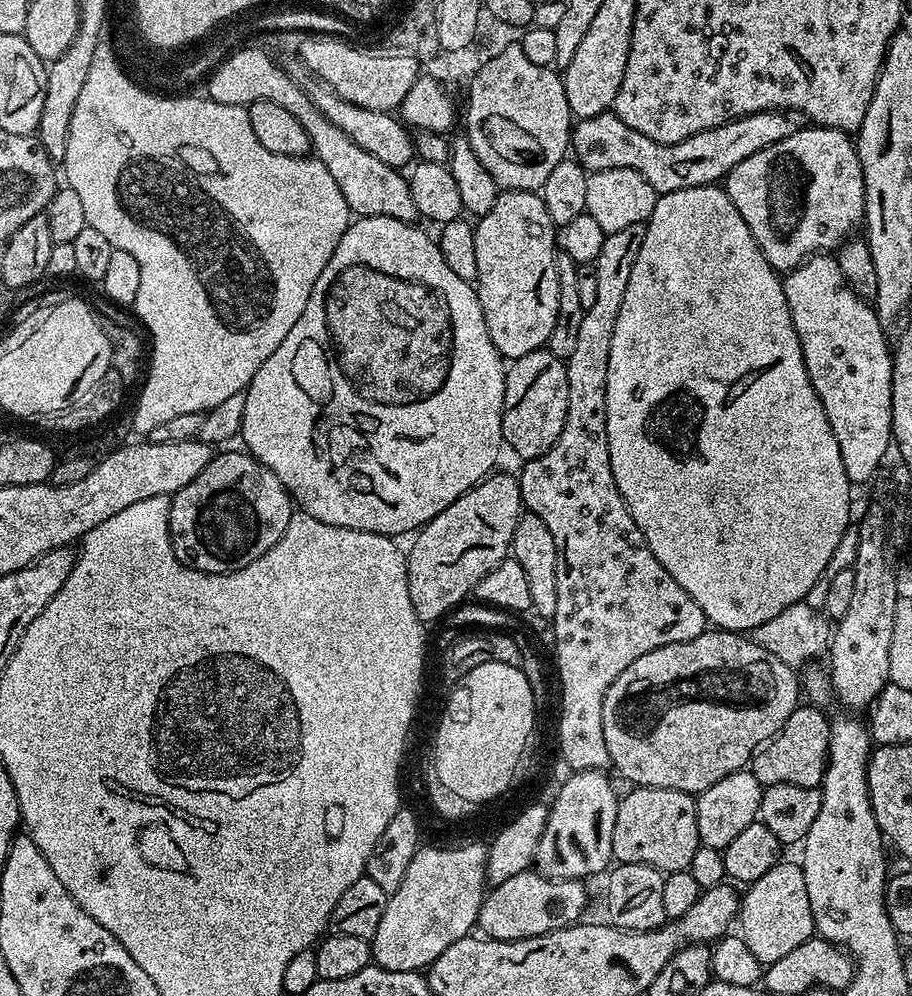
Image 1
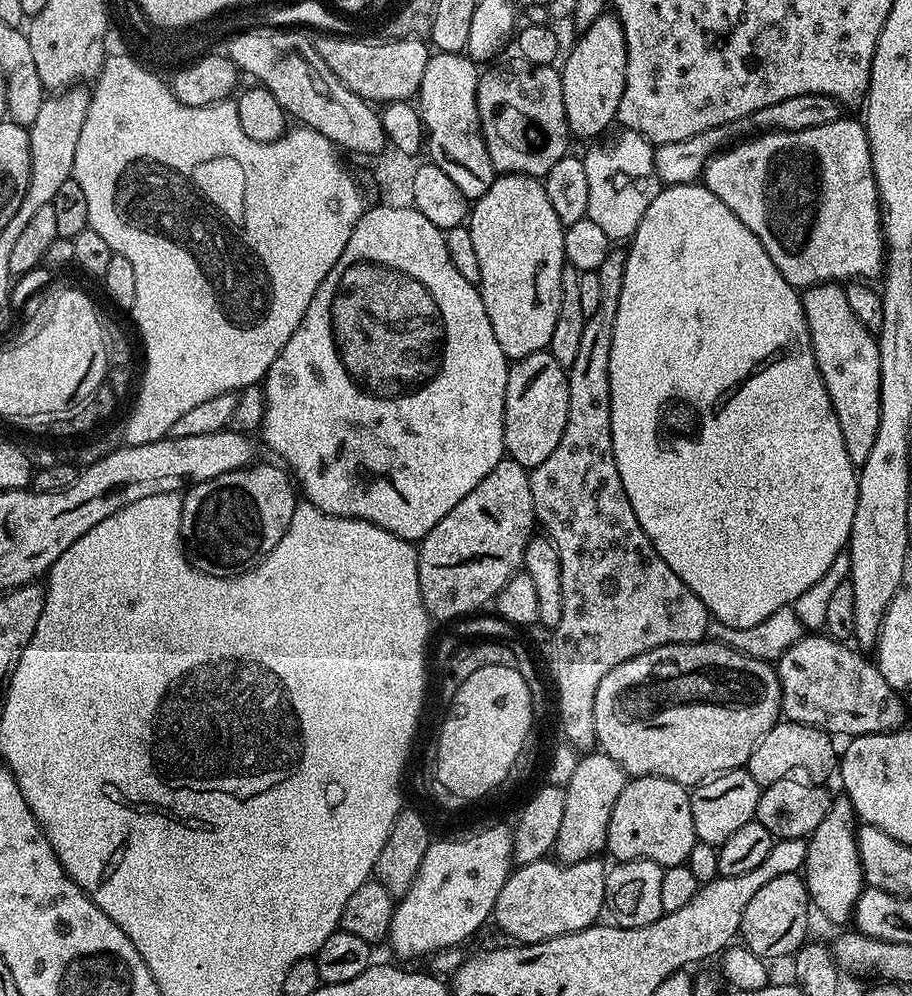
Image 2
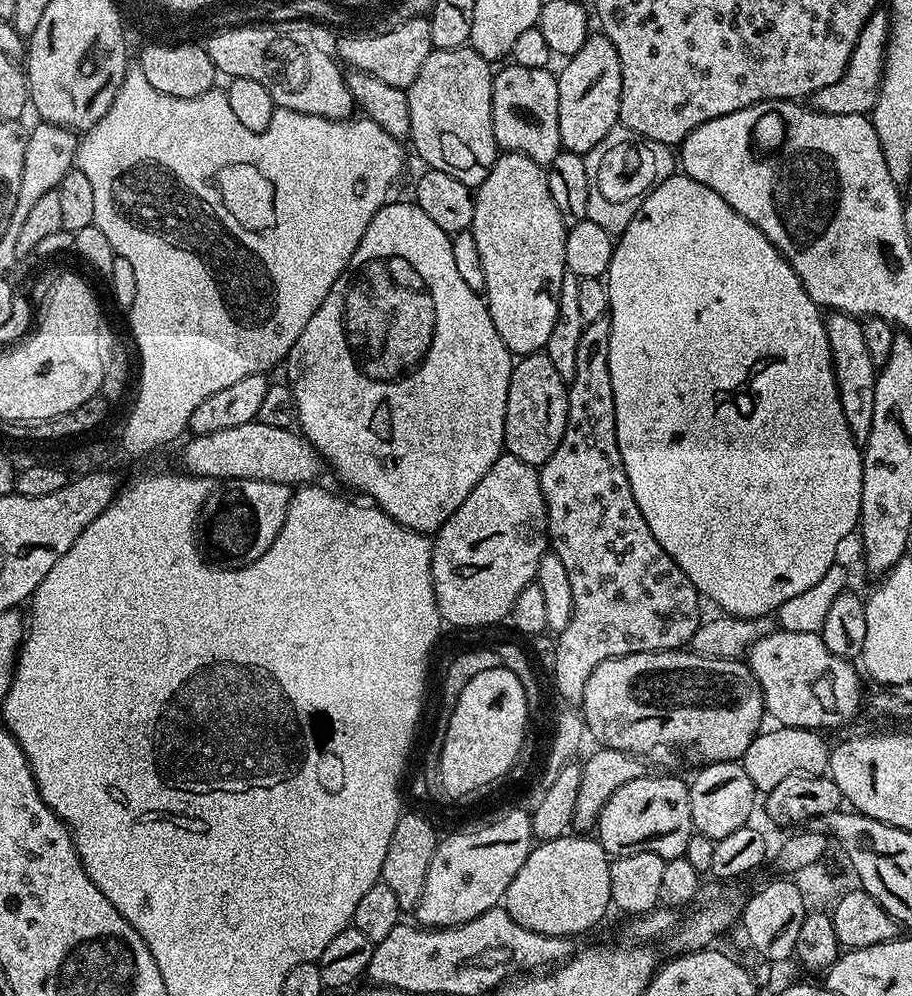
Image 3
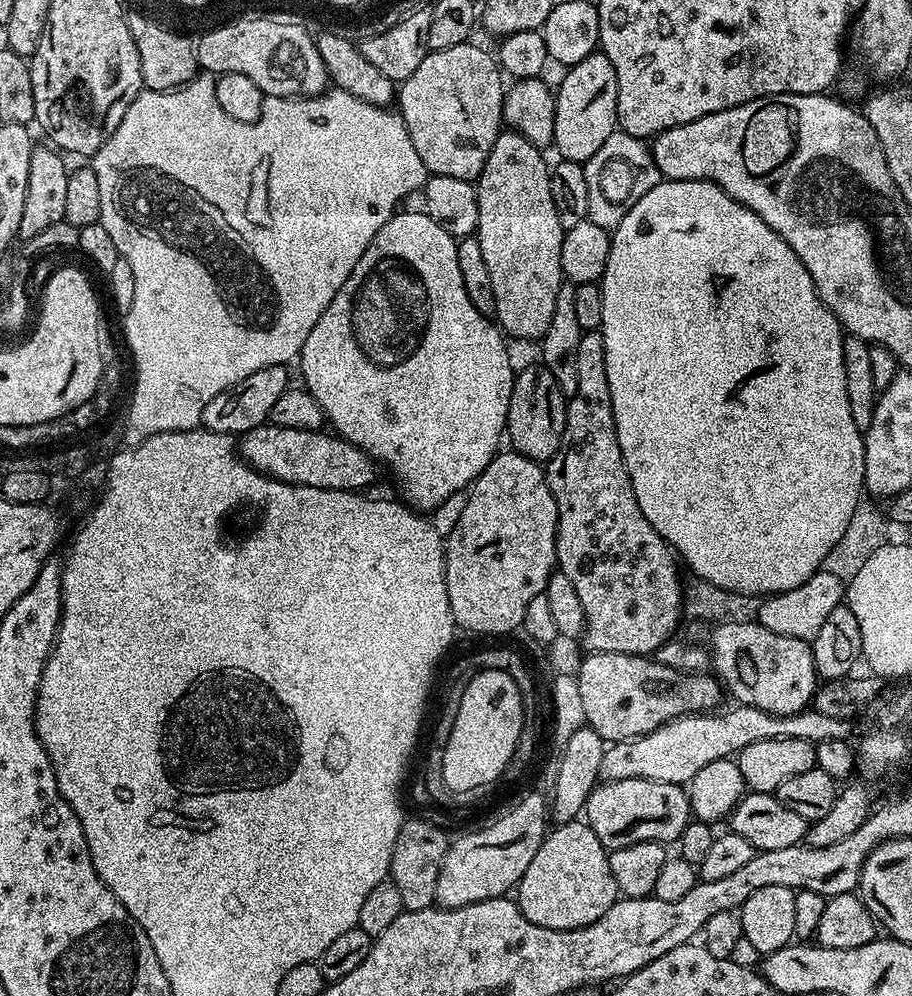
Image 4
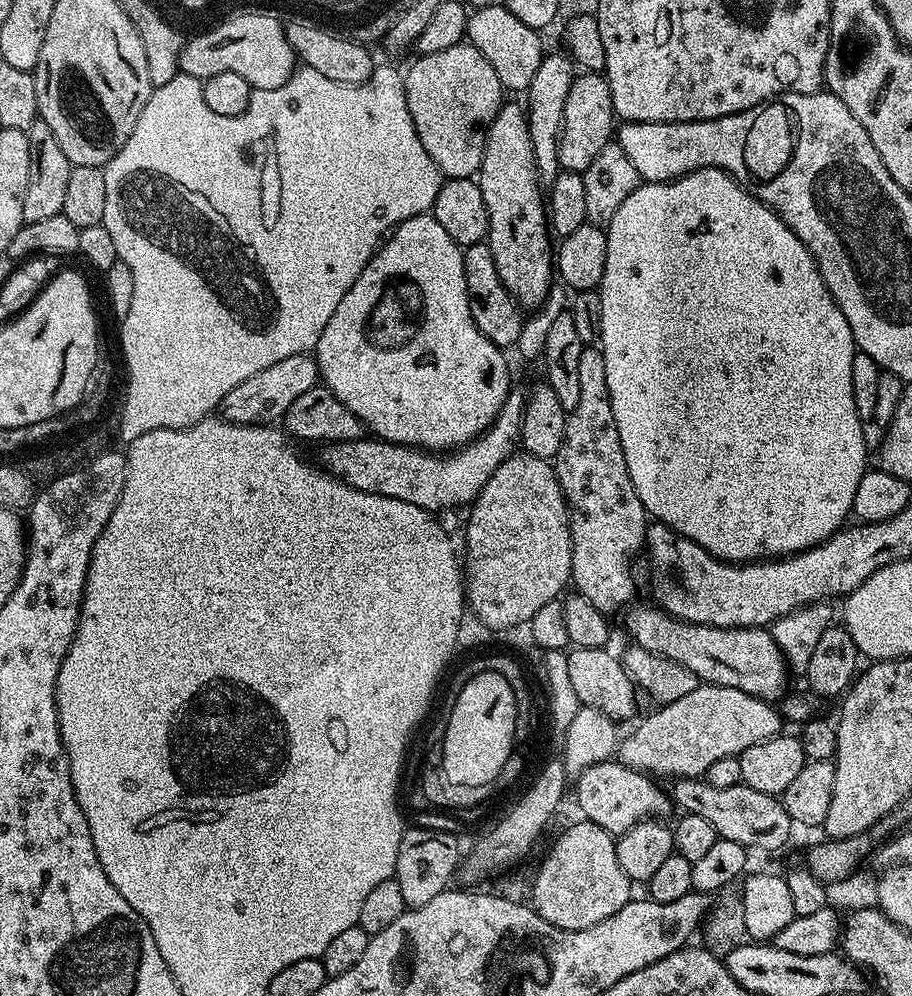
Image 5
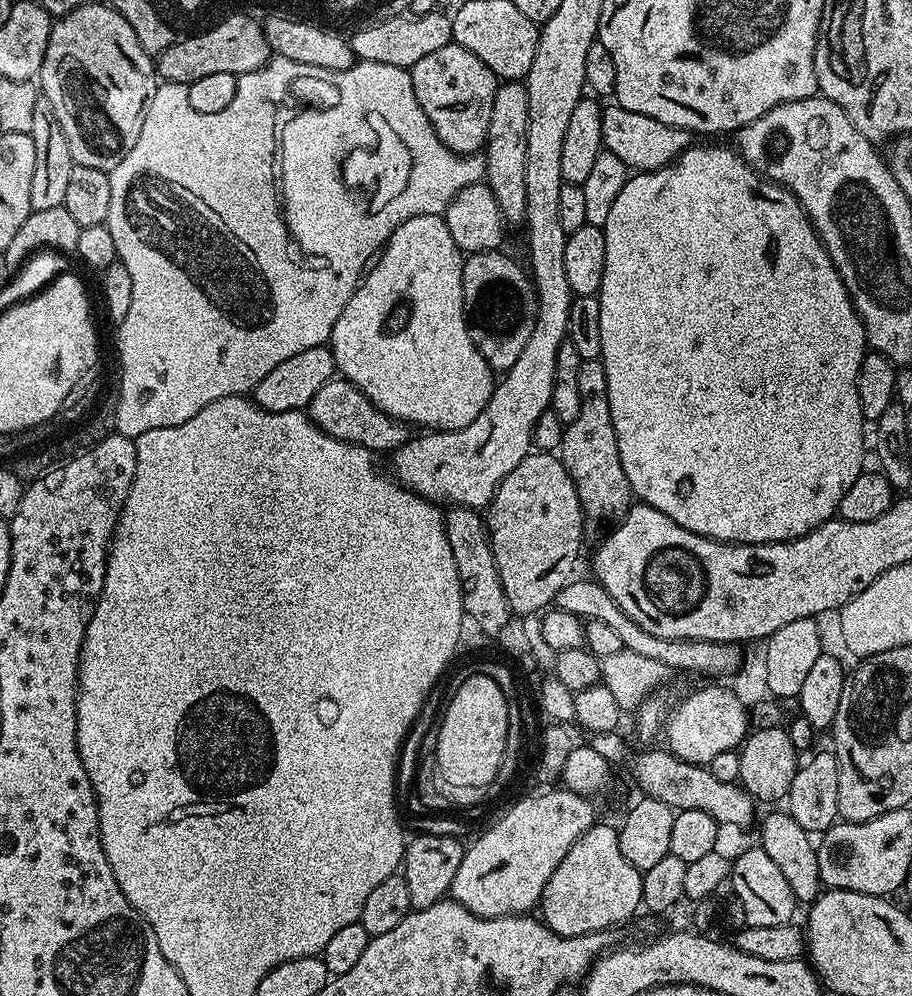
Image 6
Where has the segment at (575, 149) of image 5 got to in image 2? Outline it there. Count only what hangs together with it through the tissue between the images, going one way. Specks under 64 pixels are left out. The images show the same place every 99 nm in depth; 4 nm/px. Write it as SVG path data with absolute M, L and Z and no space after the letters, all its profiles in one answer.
M615 14L599 16L588 28L579 33L576 45L568 57L565 55L564 68L559 69L562 84L562 102L565 103L565 116L568 130L573 137L600 136L616 120L616 111L622 102L622 90L626 86L626 38Z

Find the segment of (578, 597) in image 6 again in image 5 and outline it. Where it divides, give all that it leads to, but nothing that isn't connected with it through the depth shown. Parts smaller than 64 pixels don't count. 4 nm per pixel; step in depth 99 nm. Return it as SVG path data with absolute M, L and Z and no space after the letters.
M659 606L636 607L623 609L622 617L629 641L642 646L642 650L657 652L659 656L686 666L686 670L694 670L696 677L706 684L730 686L769 702L785 695L789 687L789 663L768 628L719 628L688 624Z

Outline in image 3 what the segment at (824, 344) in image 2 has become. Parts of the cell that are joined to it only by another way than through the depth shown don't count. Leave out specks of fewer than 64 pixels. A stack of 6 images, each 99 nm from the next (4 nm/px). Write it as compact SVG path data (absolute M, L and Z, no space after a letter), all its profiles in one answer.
M832 312L826 323L836 385L842 402L842 414L846 414L852 437L858 442L863 442L870 434L870 422L874 422L874 386L878 369L866 350L862 323L857 317L848 316L845 312Z

